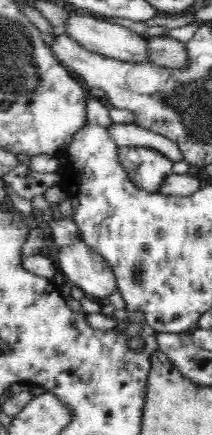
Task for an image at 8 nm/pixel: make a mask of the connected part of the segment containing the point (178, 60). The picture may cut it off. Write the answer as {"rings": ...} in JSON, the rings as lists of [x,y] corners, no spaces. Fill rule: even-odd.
{"rings":[[[170,36],[149,37],[149,60],[156,66],[186,68],[188,66],[187,42],[180,42]]]}

